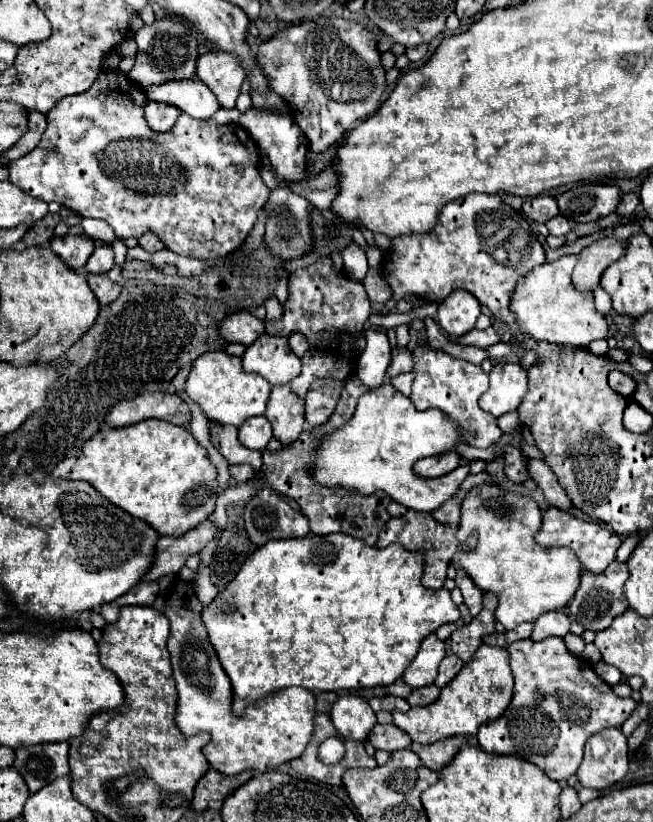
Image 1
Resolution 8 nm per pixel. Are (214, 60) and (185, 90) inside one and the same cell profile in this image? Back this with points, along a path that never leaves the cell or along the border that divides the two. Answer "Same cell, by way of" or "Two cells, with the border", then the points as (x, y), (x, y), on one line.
Two cells, with the border (195, 77), (203, 81), (213, 91), (221, 107)

